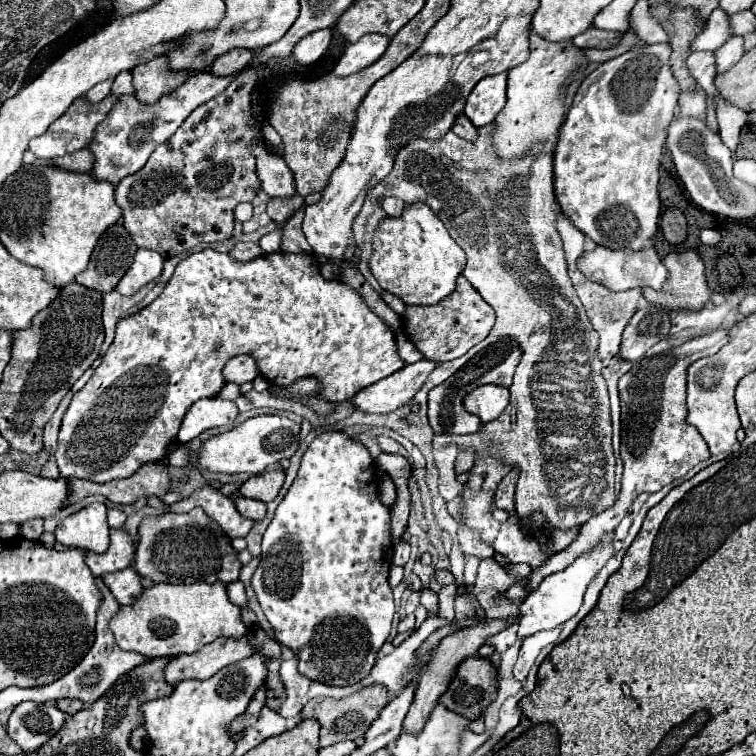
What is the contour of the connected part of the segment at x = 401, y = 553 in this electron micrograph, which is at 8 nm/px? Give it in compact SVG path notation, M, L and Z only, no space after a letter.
M401 541L398 545L394 546L391 563L404 567L409 560L410 553L410 545L407 542Z

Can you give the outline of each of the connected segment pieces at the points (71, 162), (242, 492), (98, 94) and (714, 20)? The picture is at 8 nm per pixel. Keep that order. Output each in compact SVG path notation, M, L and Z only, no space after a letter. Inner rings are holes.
M88 149L74 151L70 155L50 159L50 165L58 167L58 169L64 169L64 171L72 171L72 173L88 173L92 163L94 163L94 157L92 157L92 153Z
M266 471L266 473L254 475L246 483L242 483L238 489L238 495L268 503L278 497L282 483L284 483L284 471Z
M100 81L94 89L90 89L90 93L84 95L84 99L88 103L100 103L110 93L110 87L112 87L112 81Z
M716 7L708 15L702 31L694 37L694 51L714 51L716 47L720 47L720 43L726 43L730 35L728 15L722 13L720 7Z

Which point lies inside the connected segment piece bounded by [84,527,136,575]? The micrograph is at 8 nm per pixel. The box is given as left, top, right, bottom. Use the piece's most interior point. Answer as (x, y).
(120, 554)

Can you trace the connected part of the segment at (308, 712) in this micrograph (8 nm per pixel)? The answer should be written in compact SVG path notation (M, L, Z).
M370 685L344 699L312 699L300 713L300 719L318 719L320 723L320 747L328 747L346 739L362 737L368 727L378 719L380 711L388 703L388 691L382 685Z

